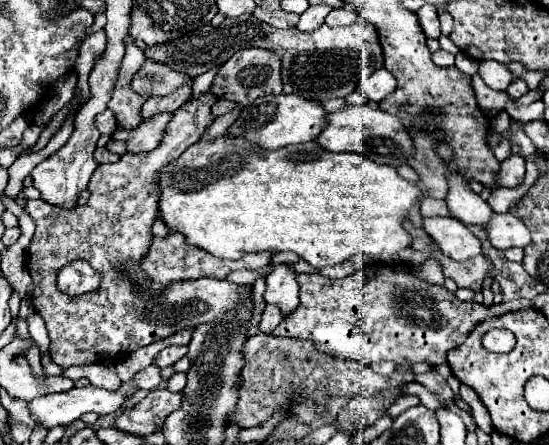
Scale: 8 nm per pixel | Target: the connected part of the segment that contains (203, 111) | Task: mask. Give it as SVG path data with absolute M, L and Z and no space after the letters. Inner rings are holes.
M208 90L200 94L200 98L180 106L166 128L164 140L152 152L128 152L116 164L98 166L88 184L90 198L84 206L66 210L50 206L44 200L26 202L24 212L36 224L28 248L28 272L34 280L32 306L46 322L50 332L50 356L58 366L82 366L106 358L96 354L108 354L112 360L118 360L158 338L168 338L180 330L216 320L222 312L232 310L236 302L240 302L238 286L228 280L186 280L170 284L162 294L156 294L140 288L124 268L126 262L140 262L152 244L152 224L158 216L158 190L152 182L156 172L200 140L214 120L210 108L216 100L218 98ZM76 258L88 260L90 266L102 274L100 288L78 298L66 296L56 288L58 270L64 262Z

